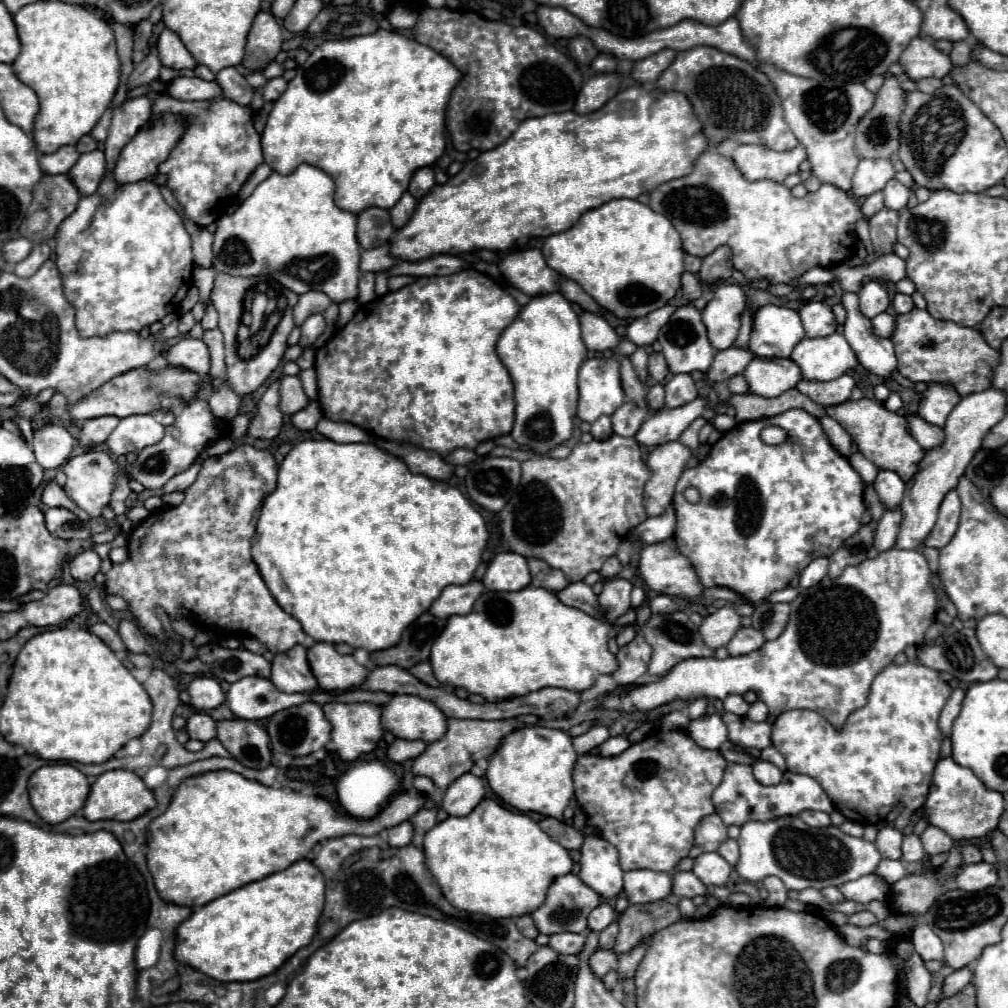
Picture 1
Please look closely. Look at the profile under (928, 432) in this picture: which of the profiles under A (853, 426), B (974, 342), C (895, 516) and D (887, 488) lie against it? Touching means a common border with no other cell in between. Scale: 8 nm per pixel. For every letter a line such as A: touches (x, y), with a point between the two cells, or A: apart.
A: touches (912, 436)
B: apart
C: apart
D: apart

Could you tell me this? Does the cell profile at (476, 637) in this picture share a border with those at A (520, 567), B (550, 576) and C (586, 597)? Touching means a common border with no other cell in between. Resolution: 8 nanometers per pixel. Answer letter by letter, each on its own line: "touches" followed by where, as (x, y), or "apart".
A: touches (507, 591)
B: touches (543, 588)
C: touches (576, 608)

